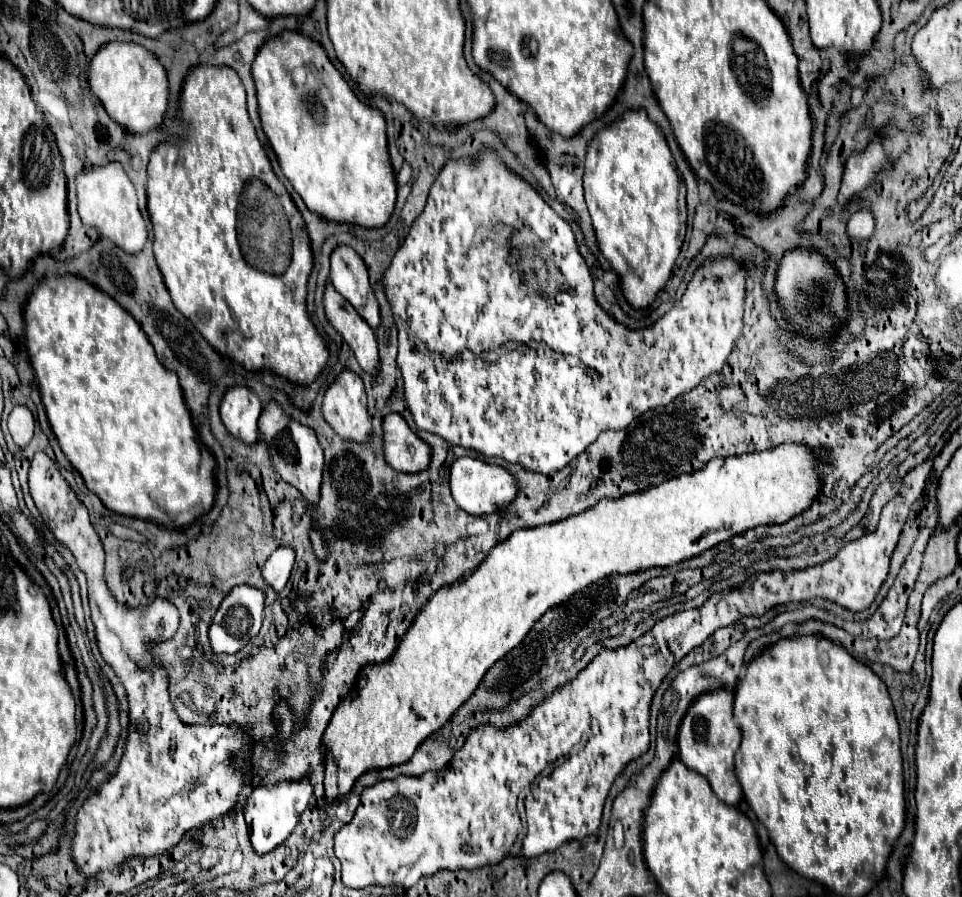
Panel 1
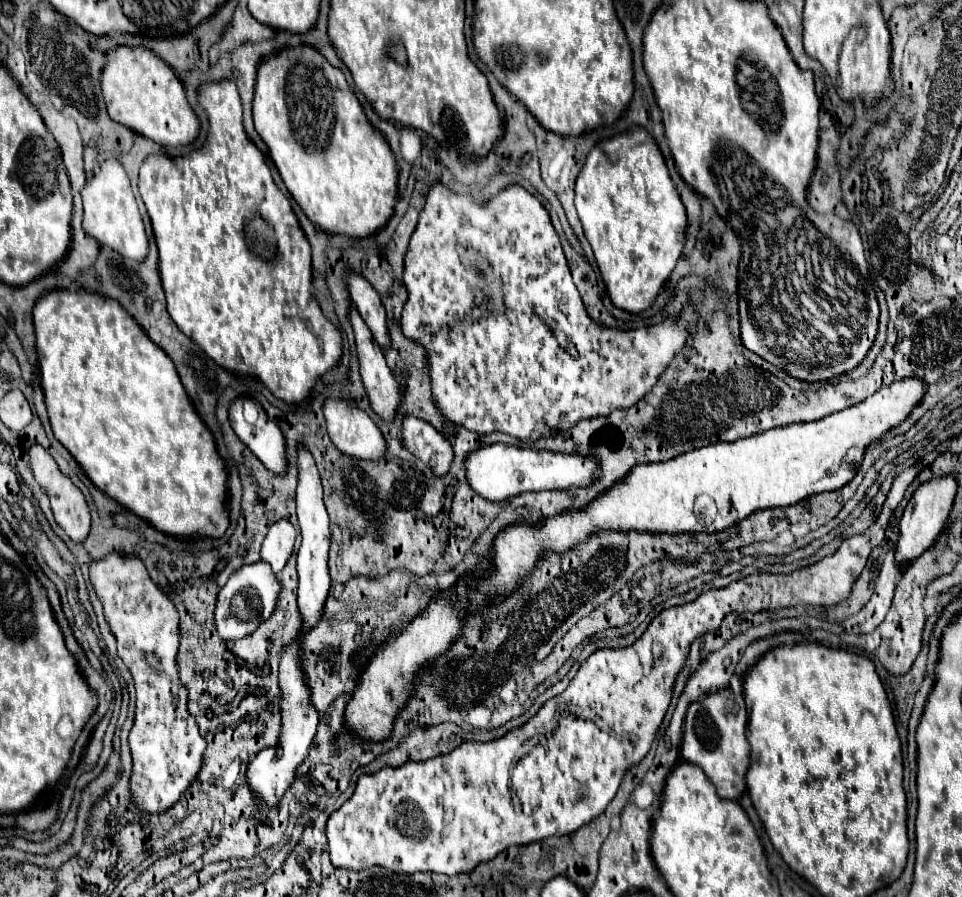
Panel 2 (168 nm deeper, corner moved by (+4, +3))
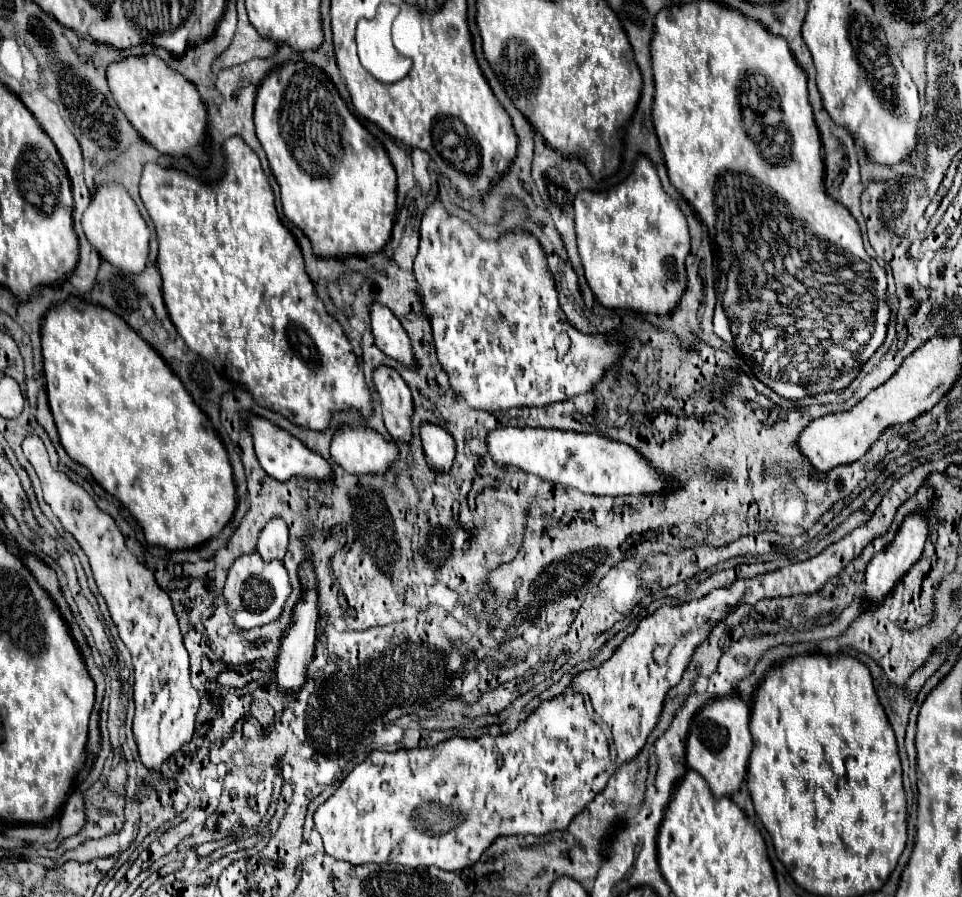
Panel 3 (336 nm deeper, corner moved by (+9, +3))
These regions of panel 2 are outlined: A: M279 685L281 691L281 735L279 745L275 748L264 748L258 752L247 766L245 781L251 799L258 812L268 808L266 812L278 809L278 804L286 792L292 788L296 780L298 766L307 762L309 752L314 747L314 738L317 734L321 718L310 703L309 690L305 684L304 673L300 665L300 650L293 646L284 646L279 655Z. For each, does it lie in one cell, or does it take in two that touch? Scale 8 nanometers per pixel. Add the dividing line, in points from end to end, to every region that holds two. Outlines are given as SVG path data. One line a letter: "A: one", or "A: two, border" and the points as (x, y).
A: one

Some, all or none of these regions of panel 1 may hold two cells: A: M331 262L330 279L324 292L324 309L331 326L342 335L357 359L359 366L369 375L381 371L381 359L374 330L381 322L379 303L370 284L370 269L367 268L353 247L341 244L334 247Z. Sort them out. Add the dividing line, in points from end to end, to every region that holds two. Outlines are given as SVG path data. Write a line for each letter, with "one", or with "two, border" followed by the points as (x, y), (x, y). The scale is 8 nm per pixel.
A: two, border (330, 281), (335, 289), (373, 330)

